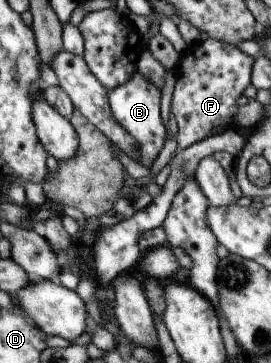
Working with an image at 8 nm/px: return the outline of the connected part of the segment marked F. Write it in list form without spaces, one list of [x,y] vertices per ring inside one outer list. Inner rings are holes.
[[[211,38],[188,47],[175,69],[176,84],[171,101],[171,110],[179,128],[176,139],[180,150],[209,137],[213,128],[238,127],[234,121],[237,98],[249,84],[249,70],[253,64],[254,58],[239,52],[235,45]]]

